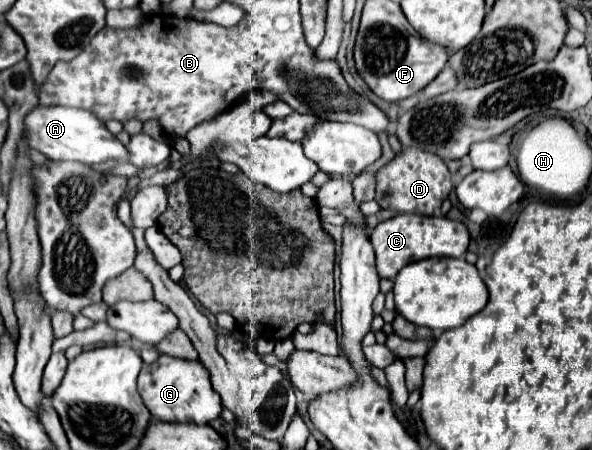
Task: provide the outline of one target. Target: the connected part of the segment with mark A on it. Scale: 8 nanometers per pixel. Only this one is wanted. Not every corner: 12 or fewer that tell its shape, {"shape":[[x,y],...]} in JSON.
{"shape":[[33,108],[27,142],[49,160],[129,162],[87,110]]}

